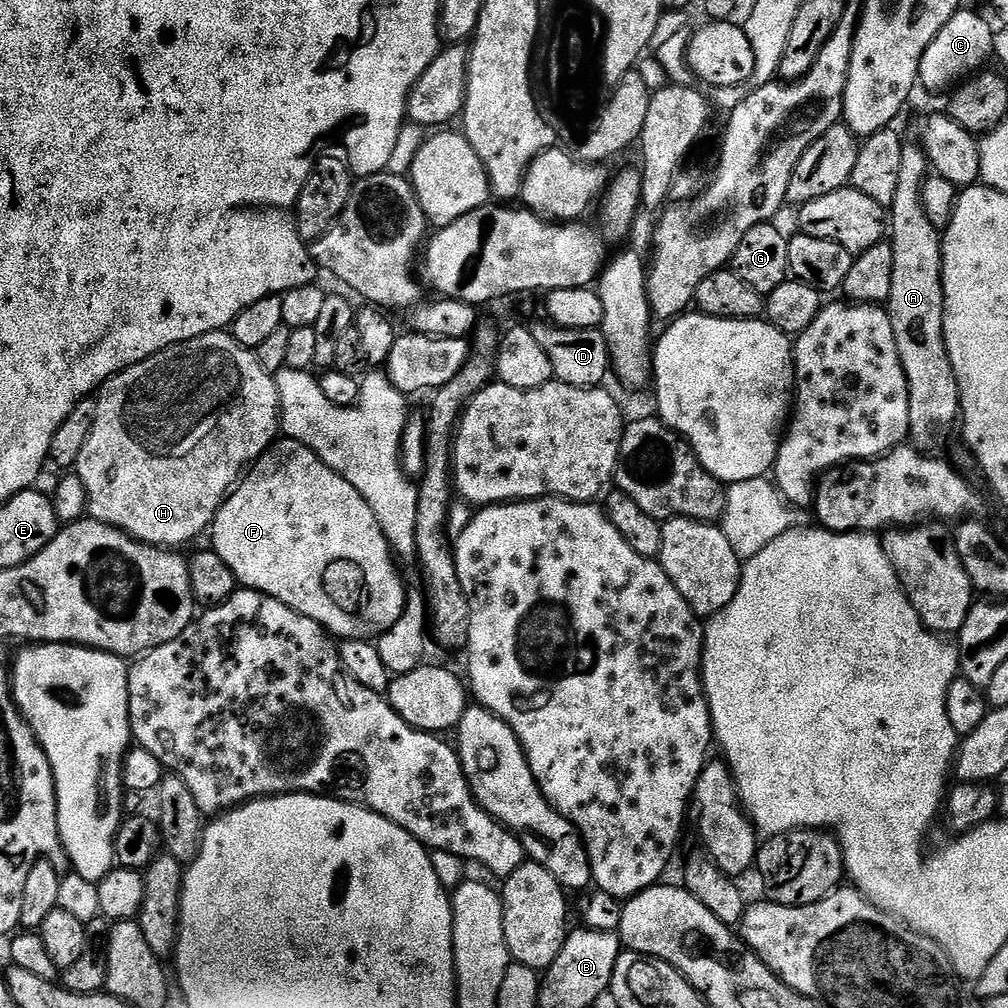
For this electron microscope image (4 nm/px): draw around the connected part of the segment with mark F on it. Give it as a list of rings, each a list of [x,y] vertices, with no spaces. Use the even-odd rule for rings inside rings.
[[[287,438],[277,439],[256,459],[255,464],[247,469],[246,475],[220,505],[210,525],[211,536],[212,551],[226,562],[226,566],[230,566],[230,570],[234,570],[237,585],[253,588],[255,592],[278,598],[278,602],[290,606],[298,614],[314,618],[314,622],[321,624],[325,632],[333,637],[379,637],[381,632],[394,626],[394,622],[401,614],[404,601],[402,576],[398,571],[392,547],[389,546],[388,539],[384,536],[382,526],[378,526],[378,518],[374,518],[374,510],[370,510],[366,498],[362,498],[362,494],[358,494],[358,490],[354,490],[354,486],[350,486],[350,482],[346,482],[342,474],[330,470],[330,466],[326,466],[326,462],[322,462],[322,458],[318,458],[318,454],[314,454],[314,450],[310,450],[302,442]]]

